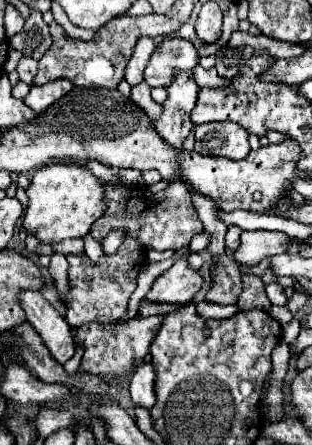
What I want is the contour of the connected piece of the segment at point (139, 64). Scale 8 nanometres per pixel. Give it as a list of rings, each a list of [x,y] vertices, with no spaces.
[[[134,50],[128,66],[126,66],[126,74],[124,74],[124,80],[130,84],[130,86],[136,86],[138,82],[142,82],[142,72],[144,72],[144,66],[146,66],[146,60],[148,60],[148,54],[150,50]]]

